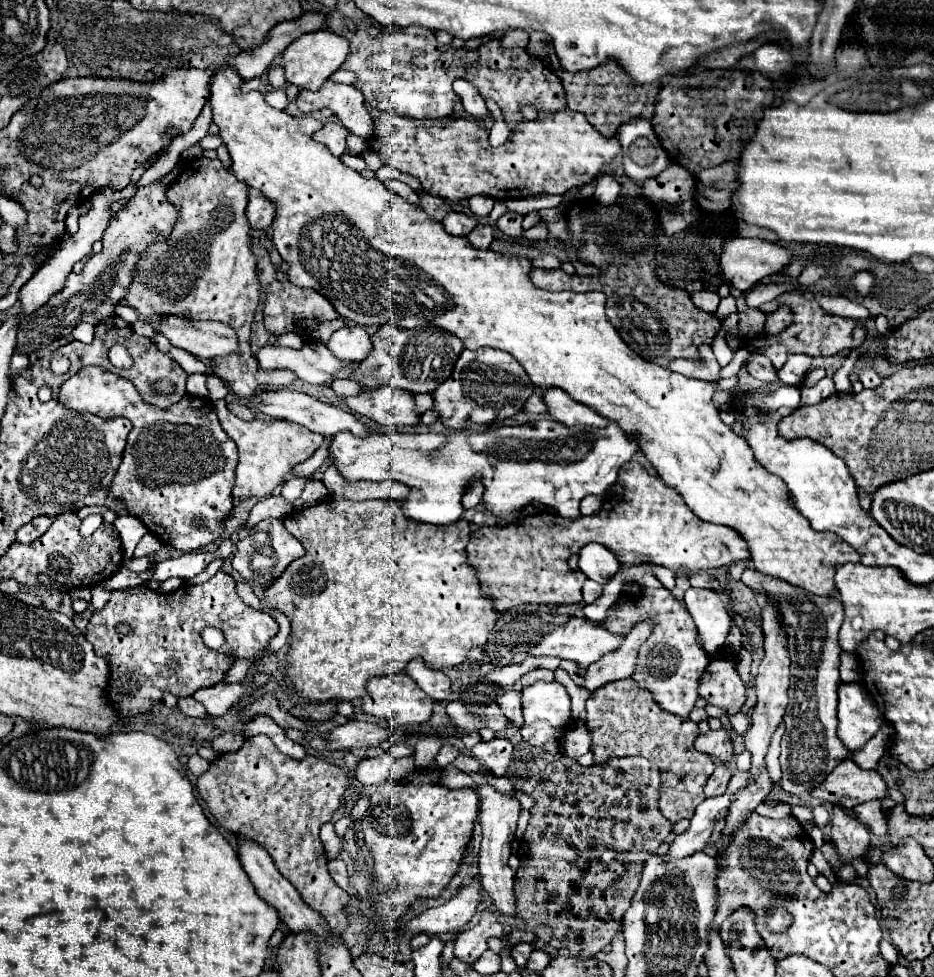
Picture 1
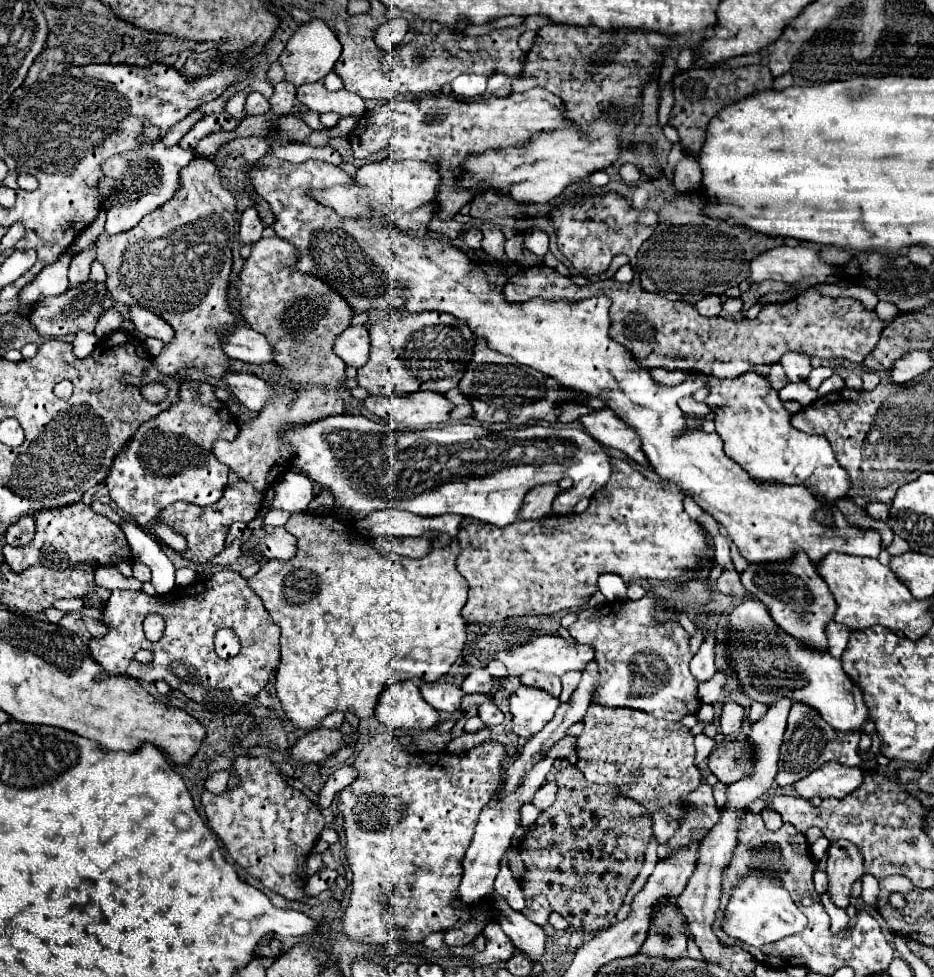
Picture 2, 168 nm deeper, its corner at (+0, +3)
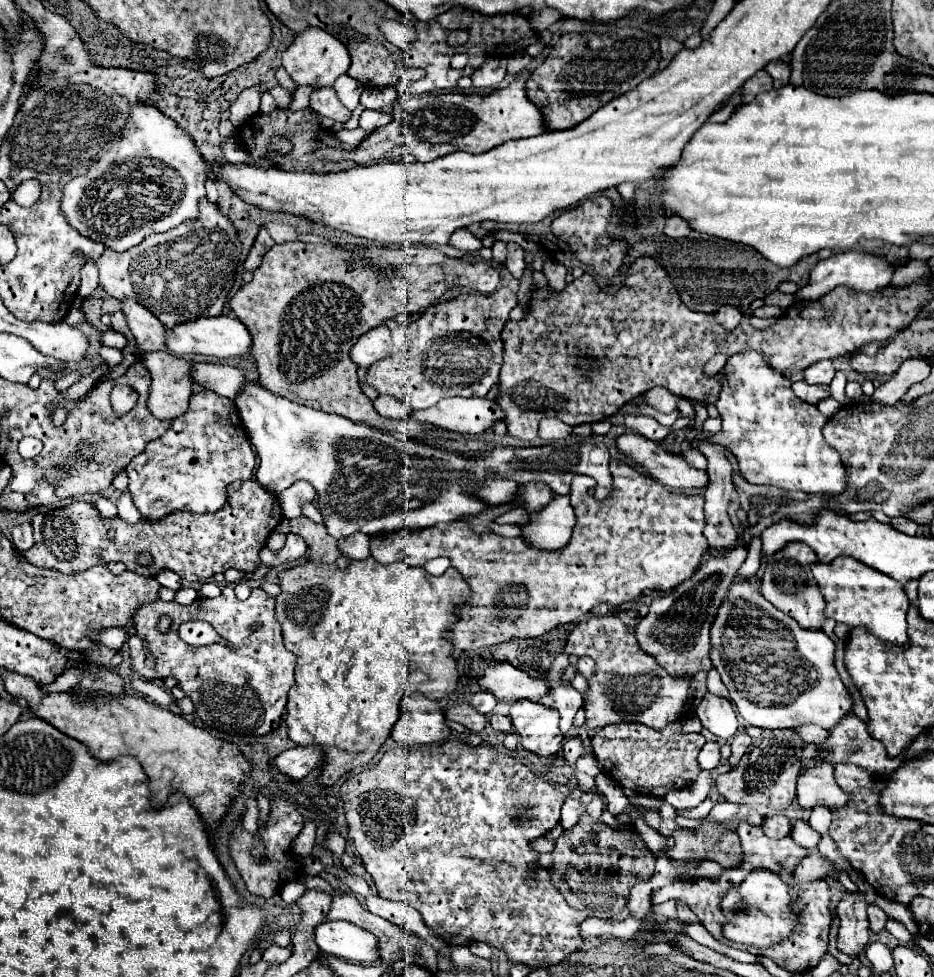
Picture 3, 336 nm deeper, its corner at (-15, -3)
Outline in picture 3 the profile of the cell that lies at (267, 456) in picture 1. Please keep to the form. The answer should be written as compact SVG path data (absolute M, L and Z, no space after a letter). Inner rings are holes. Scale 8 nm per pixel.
M285 242L285 244L275 244L265 256L263 256L263 264L255 270L253 274L253 280L245 286L239 288L239 292L229 300L229 306L231 310L235 312L235 316L247 326L249 334L251 334L251 350L249 354L255 358L257 362L257 370L259 370L259 384L263 384L263 388L267 388L269 392L275 392L277 396L283 396L291 402L299 402L303 406L311 406L315 410L323 410L323 412L345 412L345 418L353 420L353 422L363 422L367 426L373 426L373 428L379 428L379 430L385 430L385 432L407 432L407 426L405 426L405 420L387 420L383 416L379 416L371 404L371 400L361 392L359 388L359 382L357 382L357 366L355 362L351 360L349 352L353 348L353 344L357 342L357 338L361 334L365 334L369 328L375 328L375 326L381 326L385 324L385 320L389 318L397 318L401 314L415 314L427 306L431 306L435 300L439 300L447 290L453 290L453 288L471 288L471 290L477 290L481 294L491 294L497 290L497 284L499 284L499 274L497 274L497 268L489 262L461 262L461 260L453 260L449 256L445 256L441 250L437 248L427 248L427 246L411 246L411 248L379 248L379 246L351 246L351 248L343 248L343 246L335 246L335 244L307 244L307 242ZM355 260L365 260L365 262L371 262L371 266L361 266L357 264Z

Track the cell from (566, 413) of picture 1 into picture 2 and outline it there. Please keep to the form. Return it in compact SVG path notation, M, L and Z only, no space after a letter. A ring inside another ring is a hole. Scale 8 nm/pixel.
M608 408L594 410L590 414L580 416L578 422L600 444L604 444L608 448L618 448L618 450L626 452L632 460L636 460L640 464L646 464L644 454L640 454L640 442L636 442L636 434L632 434L632 430L628 430L628 426L624 426L620 422L620 418L616 418L612 414L612 410L608 410Z

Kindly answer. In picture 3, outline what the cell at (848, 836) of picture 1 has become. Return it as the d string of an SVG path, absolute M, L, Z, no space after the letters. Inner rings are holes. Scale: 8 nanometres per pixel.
M843 894L843 900L837 906L839 930L837 930L837 950L855 958L869 942L869 920L867 904L863 894Z

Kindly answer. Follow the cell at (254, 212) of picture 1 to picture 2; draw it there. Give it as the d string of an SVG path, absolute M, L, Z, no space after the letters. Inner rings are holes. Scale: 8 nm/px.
M246 208L240 216L240 242L246 244L246 242L256 242L262 238L262 230L264 230L264 224L256 212L256 208Z

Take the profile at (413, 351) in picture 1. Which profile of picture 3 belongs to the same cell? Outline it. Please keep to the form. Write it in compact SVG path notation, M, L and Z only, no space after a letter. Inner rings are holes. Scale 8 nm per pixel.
M501 286L493 296L483 294L459 294L453 300L429 306L419 320L409 324L407 338L409 348L405 352L393 354L387 360L375 362L367 370L365 382L373 386L379 394L395 396L399 402L413 410L425 410L437 404L441 398L449 396L487 396L489 388L499 380L499 370L503 364L503 340L501 330L509 320L509 312L517 306L517 296Z

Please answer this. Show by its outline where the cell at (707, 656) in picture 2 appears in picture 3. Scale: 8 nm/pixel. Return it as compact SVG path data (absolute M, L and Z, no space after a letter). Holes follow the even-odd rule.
M707 694L703 698L703 702L699 702L697 712L695 712L703 724L703 728L707 728L711 734L729 740L735 736L739 722L737 722L737 714L733 710L733 706L717 696Z

